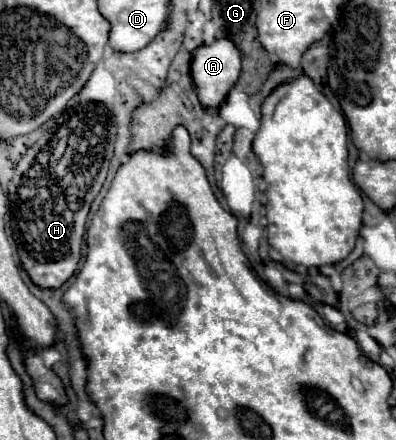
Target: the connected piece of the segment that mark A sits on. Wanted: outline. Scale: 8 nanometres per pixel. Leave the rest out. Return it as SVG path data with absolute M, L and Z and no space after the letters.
M222 38L216 40L212 46L200 46L198 50L192 52L192 80L196 84L198 98L204 108L220 108L230 90L236 86L238 76L240 76L240 52L230 40Z

